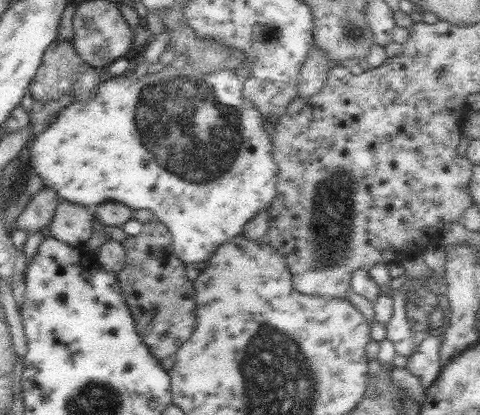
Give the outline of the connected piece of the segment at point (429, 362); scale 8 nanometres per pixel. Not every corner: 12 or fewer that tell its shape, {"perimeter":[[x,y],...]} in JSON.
{"perimeter":[[429,334],[407,368],[430,387],[439,372],[441,336]]}

